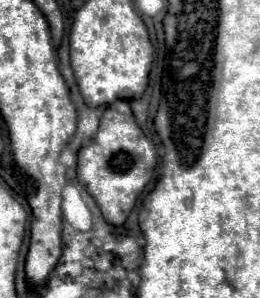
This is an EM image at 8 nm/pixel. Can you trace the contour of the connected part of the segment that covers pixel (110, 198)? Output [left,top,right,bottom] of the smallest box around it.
[78,107,156,225]

